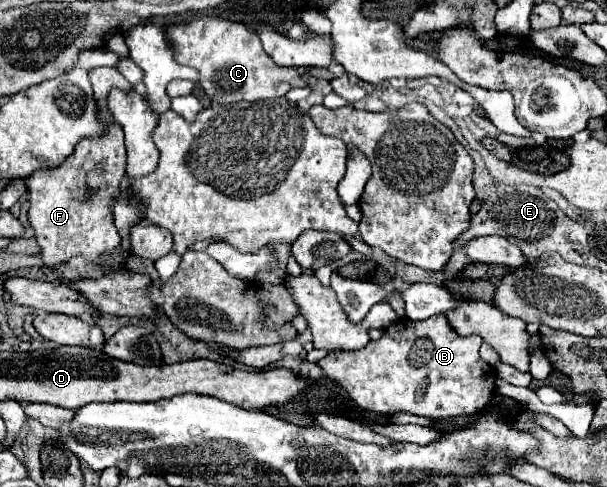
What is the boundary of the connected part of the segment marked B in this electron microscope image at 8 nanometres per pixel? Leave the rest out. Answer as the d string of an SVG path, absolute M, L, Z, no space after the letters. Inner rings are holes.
M430 317L428 321L400 319L396 325L384 329L378 341L370 341L366 347L356 351L328 353L324 359L318 361L318 365L324 371L324 375L336 381L350 395L350 399L364 411L380 415L406 411L440 421L460 415L474 415L490 403L494 393L494 373L492 367L480 359L480 345L482 337L460 337L450 327L446 317Z

